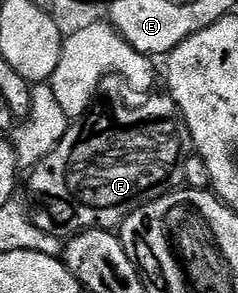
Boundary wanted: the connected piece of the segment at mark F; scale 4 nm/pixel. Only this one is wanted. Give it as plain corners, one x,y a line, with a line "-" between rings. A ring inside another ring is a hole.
169,95
154,96
147,96
143,100
147,101
135,109
129,109
126,105
113,109
110,105
95,104
87,116
69,126
59,145
29,170
30,193
34,196
32,220
36,228
58,235
73,235
96,228
113,230
144,203
172,193
183,184
184,163
191,144
190,132
186,130
186,122
174,98

